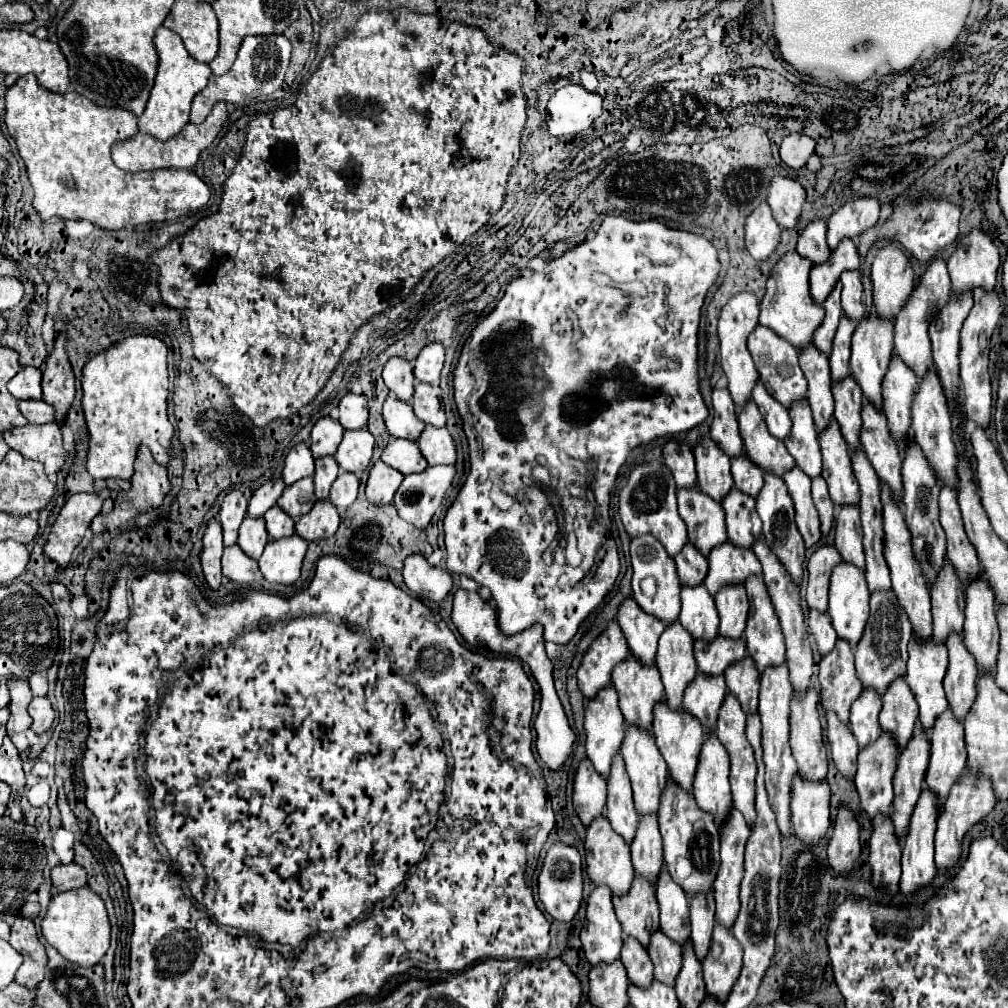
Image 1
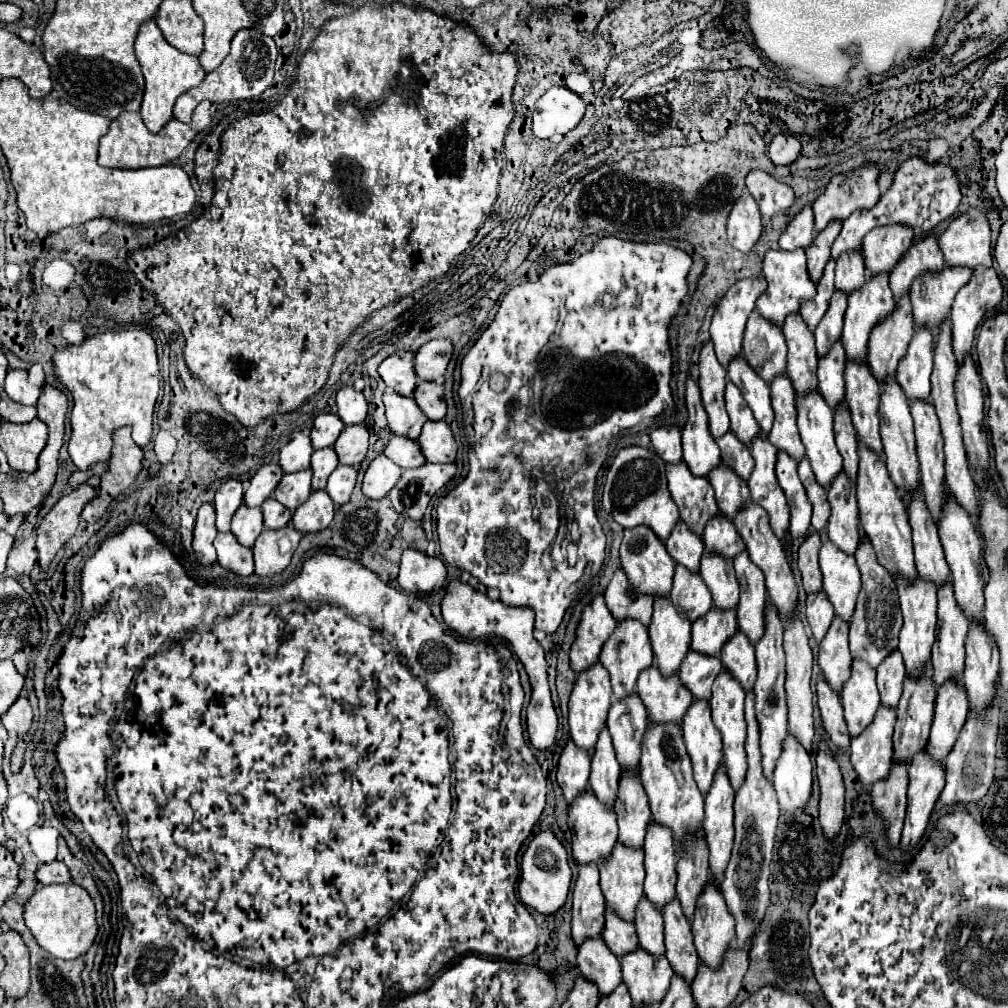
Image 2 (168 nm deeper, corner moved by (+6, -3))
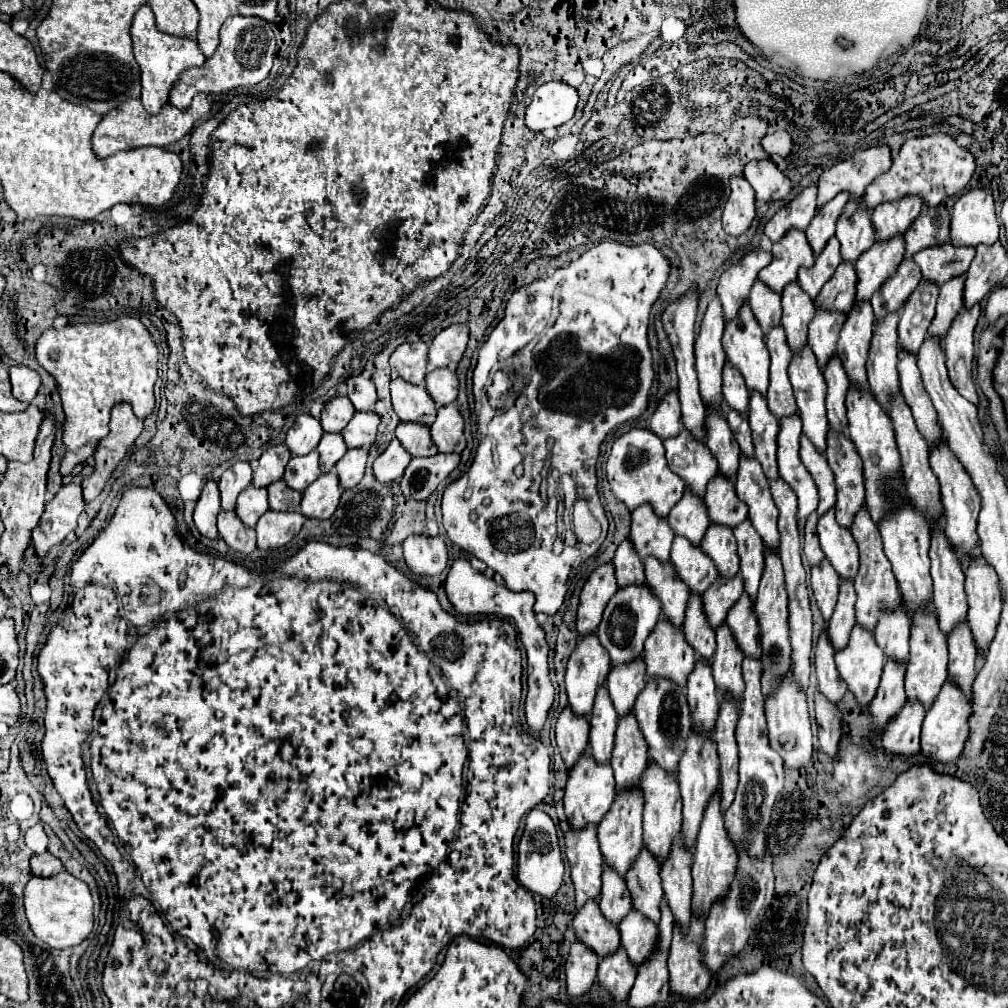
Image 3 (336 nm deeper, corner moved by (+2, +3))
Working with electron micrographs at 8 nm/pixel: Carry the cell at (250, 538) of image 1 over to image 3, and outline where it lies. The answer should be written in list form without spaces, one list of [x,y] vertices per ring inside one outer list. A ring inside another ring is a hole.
[[[249,486],[247,490],[243,490],[237,498],[237,516],[239,520],[253,528],[257,524],[257,520],[267,512],[267,490],[265,488],[253,488]]]

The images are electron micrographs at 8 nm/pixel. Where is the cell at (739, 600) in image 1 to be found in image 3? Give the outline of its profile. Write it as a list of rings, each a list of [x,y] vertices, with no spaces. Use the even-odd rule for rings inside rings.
[[[711,524],[703,538],[701,550],[715,562],[715,568],[721,578],[737,576],[739,556],[737,556],[737,544],[731,528]]]

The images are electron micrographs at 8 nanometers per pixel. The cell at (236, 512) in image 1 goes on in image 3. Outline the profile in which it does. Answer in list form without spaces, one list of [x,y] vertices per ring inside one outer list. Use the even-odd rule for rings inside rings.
[[[237,462],[229,470],[223,472],[219,480],[219,492],[221,492],[221,508],[231,512],[235,510],[237,496],[251,484],[253,472],[249,462]]]

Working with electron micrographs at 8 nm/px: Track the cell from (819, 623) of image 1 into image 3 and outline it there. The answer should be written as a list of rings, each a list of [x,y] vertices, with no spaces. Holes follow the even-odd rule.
[[[827,560],[811,570],[811,590],[825,622],[833,614],[837,594],[839,594],[839,582],[841,582],[839,576],[835,574],[833,566]]]

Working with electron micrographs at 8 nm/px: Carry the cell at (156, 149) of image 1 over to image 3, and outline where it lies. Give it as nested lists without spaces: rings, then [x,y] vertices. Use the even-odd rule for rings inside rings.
[[[197,94],[187,110],[179,110],[179,108],[167,104],[167,106],[163,106],[163,110],[159,114],[147,114],[139,100],[127,100],[121,106],[117,106],[115,110],[111,110],[109,114],[105,114],[103,120],[99,122],[99,126],[95,128],[93,152],[99,158],[107,158],[115,152],[133,150],[133,148],[141,148],[141,146],[161,146],[163,148],[163,146],[175,144],[185,134],[191,132],[191,128],[195,126],[197,120],[205,118],[209,112],[211,112],[211,104],[207,100],[207,94]]]

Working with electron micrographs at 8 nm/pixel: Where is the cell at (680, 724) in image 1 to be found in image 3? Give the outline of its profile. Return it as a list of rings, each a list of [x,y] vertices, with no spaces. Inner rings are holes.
[[[667,620],[655,626],[655,632],[647,638],[643,650],[643,662],[647,666],[647,678],[667,678],[677,686],[687,684],[687,676],[695,668],[695,652],[685,642],[681,630],[673,630]]]

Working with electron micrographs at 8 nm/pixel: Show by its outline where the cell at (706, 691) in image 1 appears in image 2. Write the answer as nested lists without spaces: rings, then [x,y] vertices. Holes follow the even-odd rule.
[[[689,650],[679,668],[679,676],[693,694],[693,698],[709,700],[711,684],[719,674],[719,670],[721,670],[719,656],[703,656],[695,650]]]

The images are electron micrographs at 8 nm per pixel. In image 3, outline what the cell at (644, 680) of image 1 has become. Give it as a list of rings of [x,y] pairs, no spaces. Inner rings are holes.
[[[627,586],[627,588],[621,588],[607,604],[607,608],[603,612],[603,620],[597,630],[597,638],[599,638],[601,646],[609,652],[611,662],[615,666],[627,664],[641,656],[643,644],[649,638],[649,634],[655,630],[659,618],[661,618],[659,600],[649,590],[649,586]]]

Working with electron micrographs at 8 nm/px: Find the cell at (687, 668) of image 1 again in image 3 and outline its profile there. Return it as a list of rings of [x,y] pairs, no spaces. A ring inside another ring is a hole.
[[[647,558],[645,562],[645,576],[647,586],[655,592],[655,596],[661,602],[661,614],[665,620],[669,620],[675,628],[681,630],[685,622],[685,610],[689,602],[687,586],[679,580],[671,564],[661,564],[655,558]]]

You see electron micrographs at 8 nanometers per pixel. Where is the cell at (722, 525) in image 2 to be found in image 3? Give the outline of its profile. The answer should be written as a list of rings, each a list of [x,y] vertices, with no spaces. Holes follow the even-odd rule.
[[[721,474],[707,486],[705,506],[713,524],[735,528],[739,522],[747,520],[747,506],[743,506],[743,502],[737,498],[733,482]]]

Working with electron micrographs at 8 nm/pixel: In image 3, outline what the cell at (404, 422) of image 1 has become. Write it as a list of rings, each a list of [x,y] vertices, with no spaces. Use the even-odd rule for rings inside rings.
[[[395,378],[391,380],[391,400],[401,422],[417,422],[425,426],[431,426],[435,422],[437,404],[423,386],[409,384],[403,378]]]

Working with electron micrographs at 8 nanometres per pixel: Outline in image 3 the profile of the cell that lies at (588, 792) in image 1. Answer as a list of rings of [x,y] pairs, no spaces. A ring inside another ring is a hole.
[[[567,706],[557,718],[555,730],[559,752],[569,770],[589,748],[589,722],[585,718],[577,718]]]

